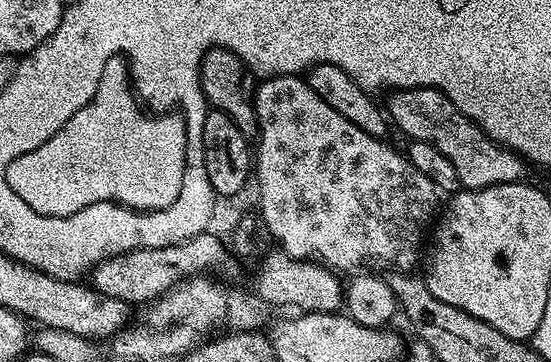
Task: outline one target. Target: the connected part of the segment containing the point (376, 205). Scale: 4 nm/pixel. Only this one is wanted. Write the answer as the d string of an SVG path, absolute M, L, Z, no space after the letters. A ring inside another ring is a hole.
M271 75L263 78L257 84L254 93L254 108L258 118L258 138L256 140L256 188L258 190L258 206L260 212L261 226L270 230L270 235L275 239L277 246L286 255L291 255L293 259L309 259L315 263L321 263L324 267L329 267L335 273L353 272L361 263L383 263L386 269L397 269L399 271L410 271L418 263L418 250L422 247L422 238L427 238L428 228L431 226L434 215L434 202L440 198L439 192L424 177L424 173L416 170L416 165L412 165L409 159L401 150L397 151L394 147L389 147L383 138L377 135L364 133L348 117L336 113L328 101L310 88L305 78L297 75Z

